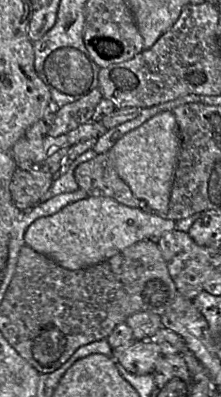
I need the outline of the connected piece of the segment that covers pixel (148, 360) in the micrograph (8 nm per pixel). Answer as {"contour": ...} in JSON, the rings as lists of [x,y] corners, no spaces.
{"contour":[[[149,340],[114,350],[116,360],[130,373],[144,375],[153,373],[157,361],[162,357],[158,346]]]}

